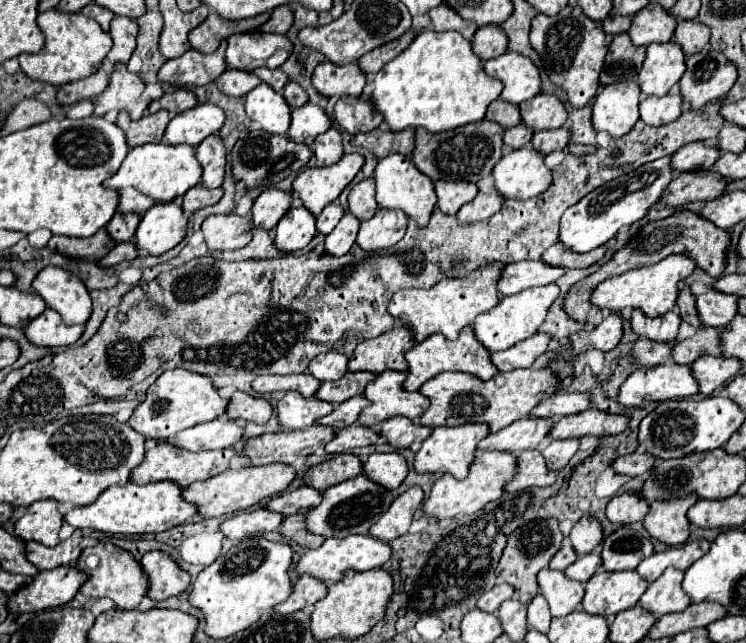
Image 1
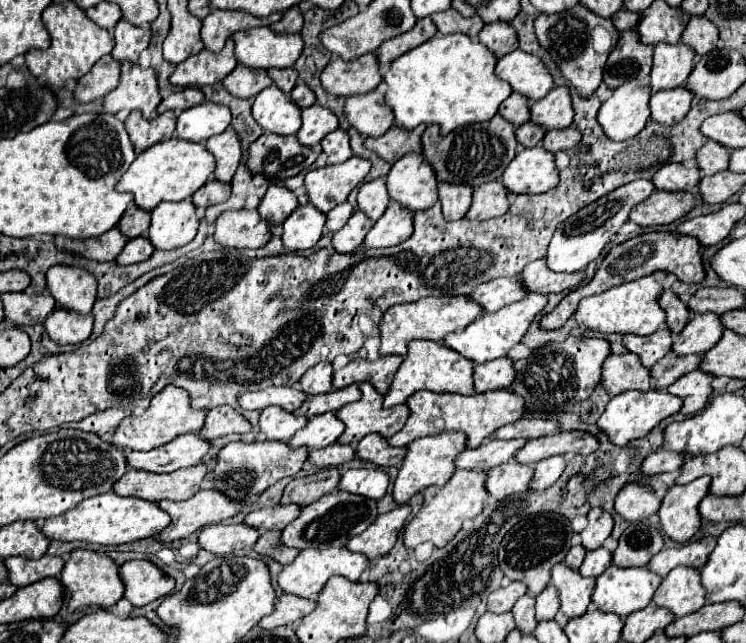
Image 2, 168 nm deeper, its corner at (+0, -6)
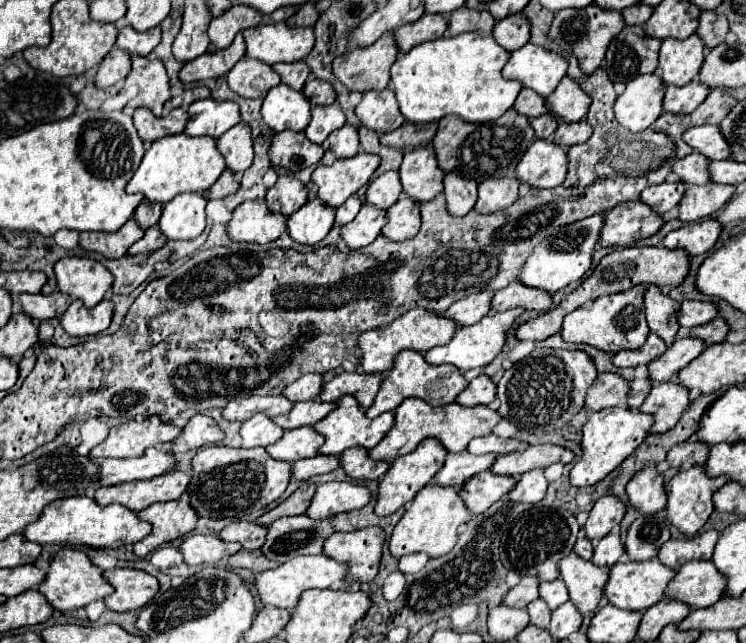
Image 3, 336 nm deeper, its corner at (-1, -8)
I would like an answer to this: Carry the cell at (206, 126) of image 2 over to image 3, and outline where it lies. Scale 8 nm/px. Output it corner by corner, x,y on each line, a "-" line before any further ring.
201,99
189,105
189,121
185,127
187,135
209,135
213,139
221,137
233,125
241,121
239,105
233,101

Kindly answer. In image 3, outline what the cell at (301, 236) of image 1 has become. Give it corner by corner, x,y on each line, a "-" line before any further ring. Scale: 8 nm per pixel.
311,199
287,219
287,231
291,239
301,245
317,245
333,227
333,219
333,207
325,205
321,199

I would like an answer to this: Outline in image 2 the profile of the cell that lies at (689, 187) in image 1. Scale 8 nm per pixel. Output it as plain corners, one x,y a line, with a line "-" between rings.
654,191
646,201
632,207
628,221
640,227
666,225
682,219
696,203
700,203
700,199
696,199
696,193

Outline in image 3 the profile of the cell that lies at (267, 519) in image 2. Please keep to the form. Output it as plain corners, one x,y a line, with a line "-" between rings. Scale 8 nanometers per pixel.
233,521
219,533
219,537
223,541
243,543
243,549
257,549
265,543
265,533
267,533
267,527
263,525
257,525
251,521

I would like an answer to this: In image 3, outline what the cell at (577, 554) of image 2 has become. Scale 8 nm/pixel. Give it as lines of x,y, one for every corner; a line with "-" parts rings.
579,539
579,541
575,543
573,551
575,551
581,559
589,561
589,559
591,559
591,555
593,555
593,543
591,543
589,539

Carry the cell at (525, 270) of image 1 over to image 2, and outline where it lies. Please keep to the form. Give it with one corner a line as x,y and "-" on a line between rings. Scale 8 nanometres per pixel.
520,277
492,279
492,283
482,283
472,293
468,293
468,299
478,303
488,313
498,311
510,303
516,303
522,297
526,297
526,291
524,287
520,287

